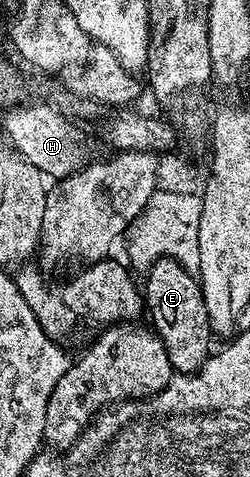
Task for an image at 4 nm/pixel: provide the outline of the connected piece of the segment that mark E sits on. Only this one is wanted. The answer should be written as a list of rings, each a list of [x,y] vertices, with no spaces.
[[[176,259],[157,260],[147,268],[145,278],[145,311],[148,316],[151,314],[150,326],[169,355],[172,372],[194,375],[208,359],[213,340],[213,332],[205,313],[203,289],[199,286],[198,278],[189,274]]]

